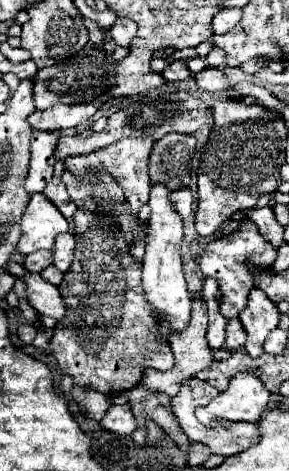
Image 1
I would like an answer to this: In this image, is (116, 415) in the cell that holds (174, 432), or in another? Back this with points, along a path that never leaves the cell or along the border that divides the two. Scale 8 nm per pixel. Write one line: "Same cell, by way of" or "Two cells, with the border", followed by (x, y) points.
Two cells, with the border (125, 401), (131, 405), (131, 412), (133, 412), (133, 416), (135, 417), (137, 425), (137, 428), (135, 428), (135, 431), (131, 435)

